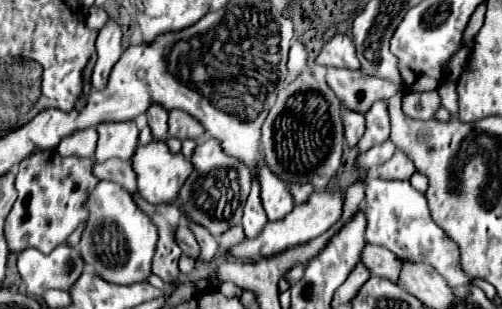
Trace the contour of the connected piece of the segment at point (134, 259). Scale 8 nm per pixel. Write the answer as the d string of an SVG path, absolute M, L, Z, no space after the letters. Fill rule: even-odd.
M100 182L88 198L90 218L80 240L80 252L88 266L104 280L114 284L142 282L152 274L158 230L154 222L132 200L132 196L114 182Z

